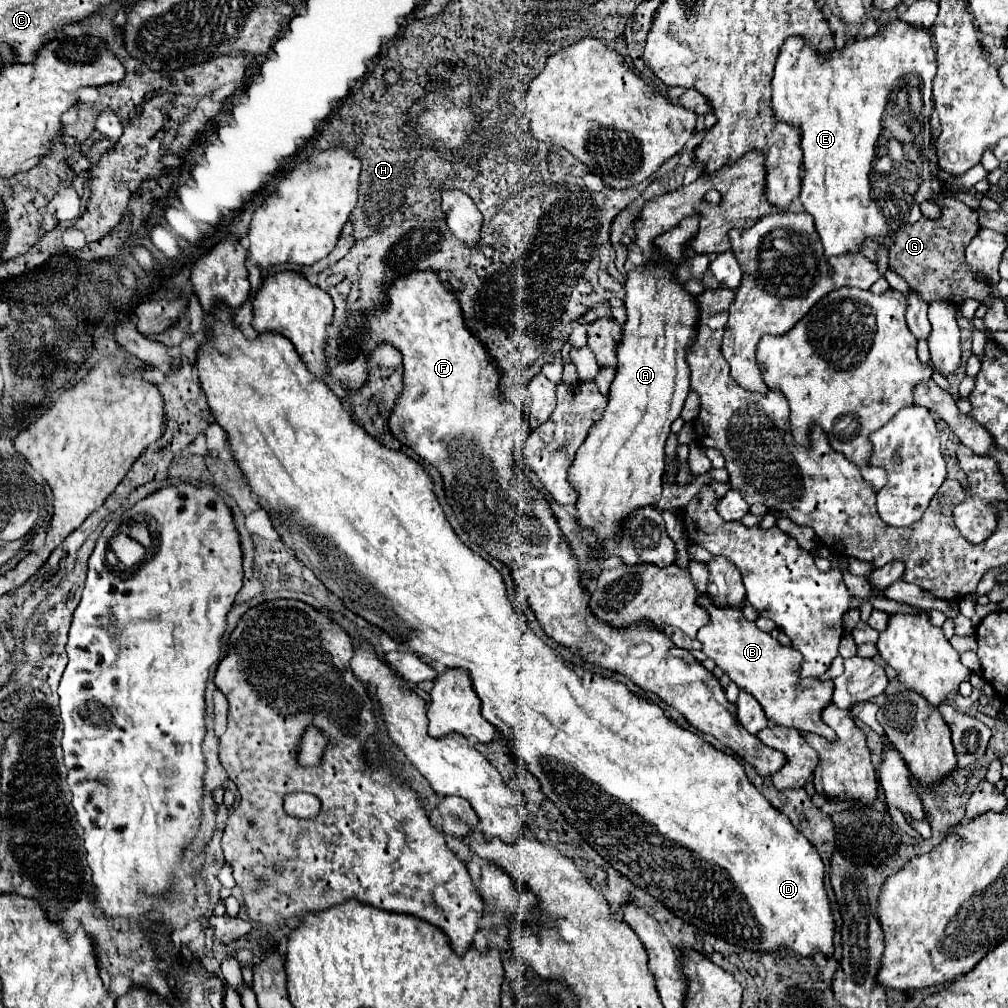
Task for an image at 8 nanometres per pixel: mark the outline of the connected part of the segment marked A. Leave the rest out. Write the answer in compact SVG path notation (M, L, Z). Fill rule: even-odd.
M685 217L679 227L655 239L655 249L661 253L659 259L635 265L627 273L627 323L617 345L617 375L609 387L609 403L569 467L569 483L579 493L575 505L577 523L597 537L595 551L601 541L619 537L621 523L633 511L655 507L661 499L665 439L689 393L687 353L699 323L697 297L683 289L677 267L697 229L699 217Z

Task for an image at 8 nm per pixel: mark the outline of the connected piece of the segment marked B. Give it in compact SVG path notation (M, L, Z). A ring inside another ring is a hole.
M703 593L697 603L709 613L709 623L697 633L697 641L703 645L701 651L711 657L741 691L751 693L761 703L767 719L835 741L835 733L821 721L821 709L833 697L833 681L801 679L801 655L793 647L783 647L769 633L757 629L753 621L743 617L741 609L717 607L707 593Z

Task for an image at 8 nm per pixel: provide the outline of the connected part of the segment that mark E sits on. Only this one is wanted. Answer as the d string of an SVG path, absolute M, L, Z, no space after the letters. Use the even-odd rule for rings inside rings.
M891 19L875 37L867 39L855 39L851 45L845 45L843 49L831 49L829 53L817 51L813 45L805 43L801 37L789 37L781 49L775 63L775 75L773 75L773 111L779 121L793 123L801 127L801 149L803 149L803 165L807 167L807 175L803 179L801 187L801 203L807 213L813 215L817 233L821 237L821 243L825 247L825 255L843 255L843 253L857 253L865 239L891 235L901 223L915 223L921 219L920 205L929 199L933 191L940 191L941 181L944 187L945 181L931 175L929 160L922 161L921 172L923 179L915 201L909 207L907 217L899 217L899 223L887 219L883 211L877 207L873 197L869 195L869 175L873 169L873 153L875 145L881 133L881 121L885 113L885 103L889 103L889 97L893 91L899 91L901 87L919 87L921 99L925 103L925 113L915 113L922 127L923 153L928 154L930 149L930 118L933 111L932 106L932 84L933 77L937 71L935 61L935 49L931 45L931 29L913 27L911 23L903 23L901 19Z

